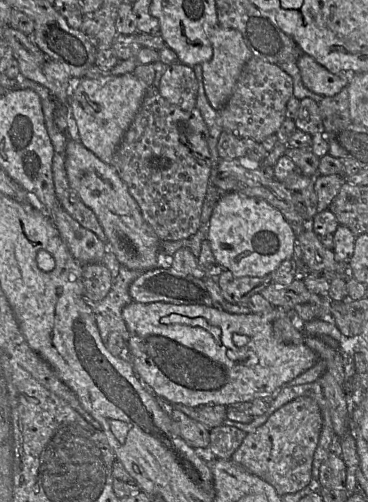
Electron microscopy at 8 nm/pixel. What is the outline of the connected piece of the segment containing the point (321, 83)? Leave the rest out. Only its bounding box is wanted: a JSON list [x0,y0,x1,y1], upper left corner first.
[297,53,351,97]

